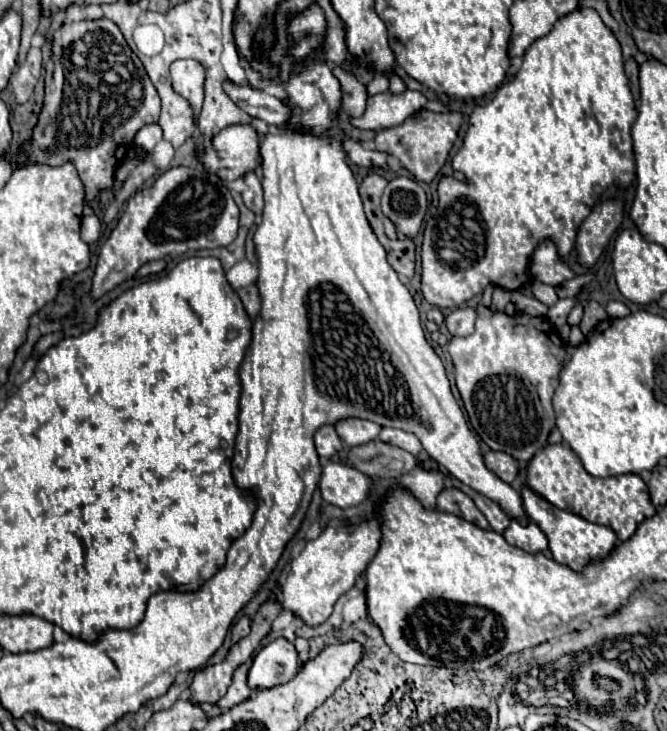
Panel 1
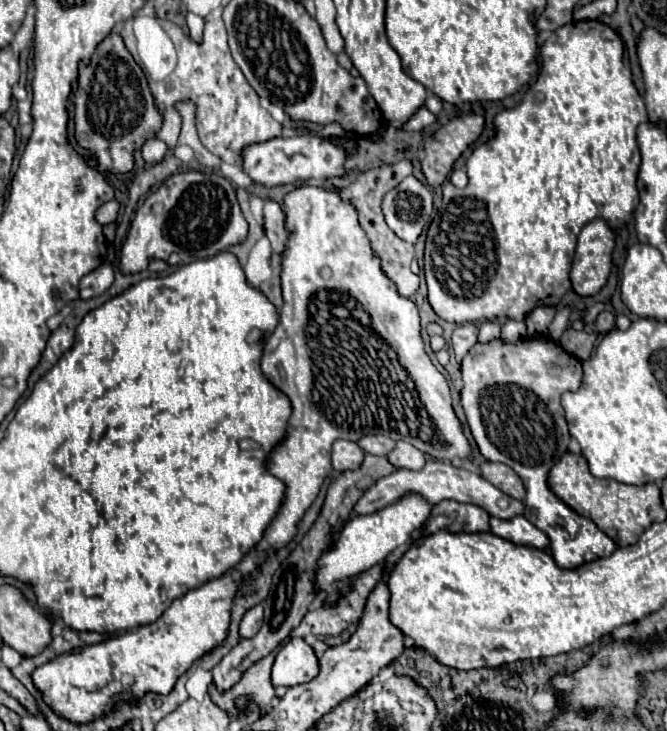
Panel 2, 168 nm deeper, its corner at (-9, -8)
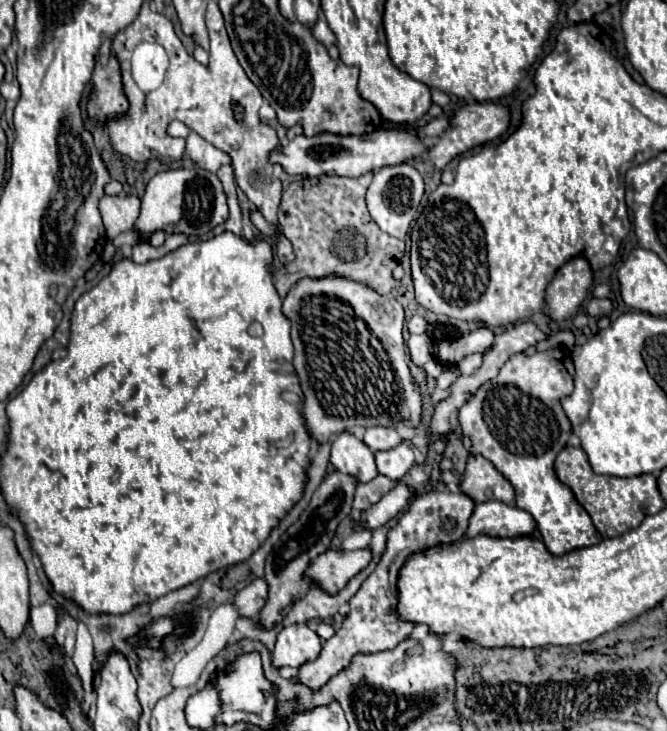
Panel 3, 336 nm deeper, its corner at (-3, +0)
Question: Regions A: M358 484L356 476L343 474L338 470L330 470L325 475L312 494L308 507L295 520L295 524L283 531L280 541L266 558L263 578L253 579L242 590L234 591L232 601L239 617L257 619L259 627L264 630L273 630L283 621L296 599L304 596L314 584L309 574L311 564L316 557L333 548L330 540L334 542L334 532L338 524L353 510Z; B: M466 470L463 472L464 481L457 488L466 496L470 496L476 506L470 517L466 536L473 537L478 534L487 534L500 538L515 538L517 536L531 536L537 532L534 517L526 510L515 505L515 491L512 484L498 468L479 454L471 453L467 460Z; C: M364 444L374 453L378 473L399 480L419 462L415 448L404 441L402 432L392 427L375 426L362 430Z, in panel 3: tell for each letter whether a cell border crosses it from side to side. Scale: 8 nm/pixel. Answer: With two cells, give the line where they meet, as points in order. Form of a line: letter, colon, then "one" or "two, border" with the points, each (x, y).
A: two, border (263, 578), (267, 585), (267, 594), (257, 618)
B: two, border (476, 503), (497, 499), (514, 505)
C: two, border (403, 440), (393, 447), (373, 452)

